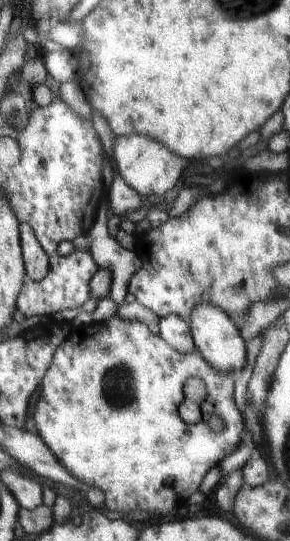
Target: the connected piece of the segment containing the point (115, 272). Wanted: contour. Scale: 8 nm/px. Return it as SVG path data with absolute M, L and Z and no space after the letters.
M109 206L99 207L97 220L87 233L88 249L99 268L109 270L112 275L110 298L117 305L125 303L129 282L139 271L141 260L134 250L123 248L108 230Z

